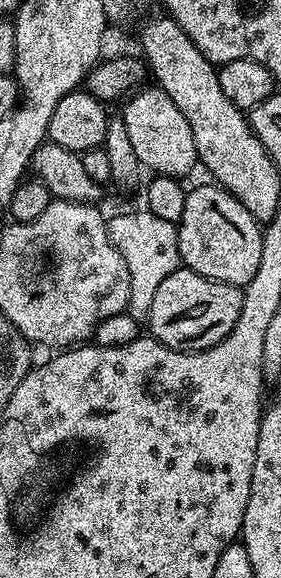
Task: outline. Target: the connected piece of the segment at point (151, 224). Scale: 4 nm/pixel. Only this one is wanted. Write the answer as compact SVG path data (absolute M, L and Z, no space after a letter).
M145 209L126 211L123 215L110 215L106 224L106 232L112 245L124 257L124 265L128 265L128 281L130 282L130 305L128 313L139 321L149 320L152 309L152 297L156 297L156 289L180 266L178 257L178 229L175 224L160 221L152 212Z

